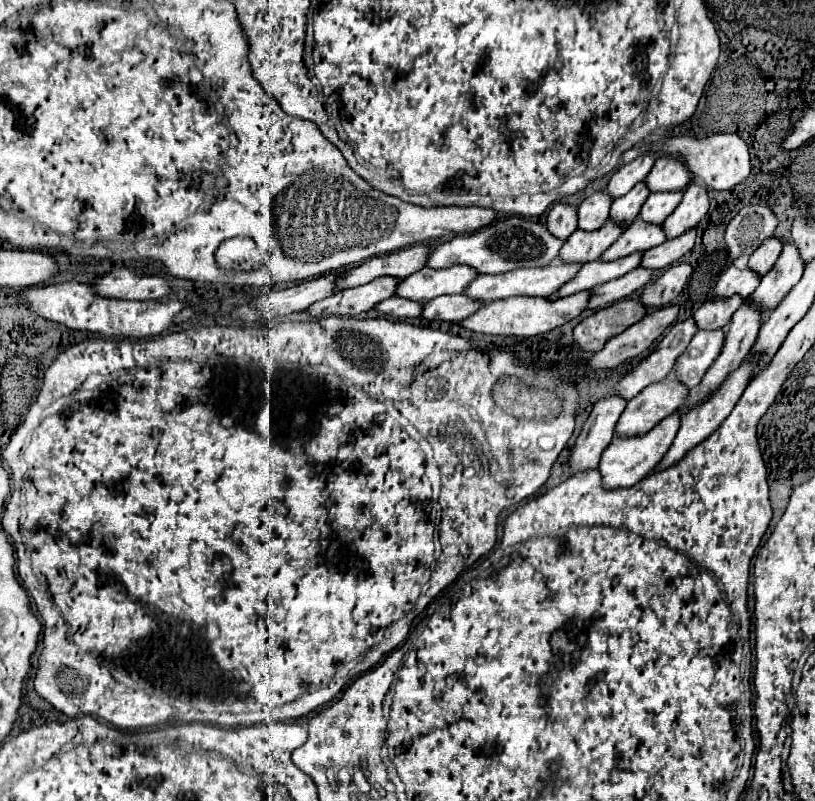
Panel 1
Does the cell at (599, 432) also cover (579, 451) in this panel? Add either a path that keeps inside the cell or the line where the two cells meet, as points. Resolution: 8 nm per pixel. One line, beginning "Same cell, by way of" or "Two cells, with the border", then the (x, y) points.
Same cell, by way of (587, 444)

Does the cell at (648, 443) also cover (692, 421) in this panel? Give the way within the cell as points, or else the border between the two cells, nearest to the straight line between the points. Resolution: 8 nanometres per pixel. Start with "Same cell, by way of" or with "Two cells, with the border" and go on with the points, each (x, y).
Two cells, with the border (652, 473), (655, 466), (662, 463), (663, 456), (666, 456), (666, 453), (670, 451), (671, 444), (674, 444), (681, 425), (681, 417)

